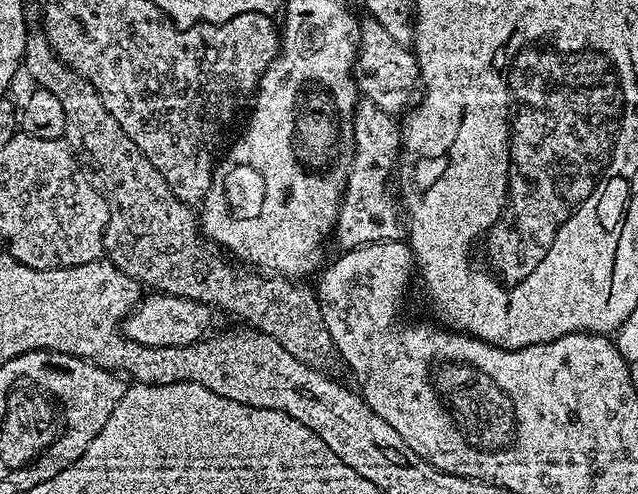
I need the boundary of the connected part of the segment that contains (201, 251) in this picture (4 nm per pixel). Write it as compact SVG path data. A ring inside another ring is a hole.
M33 32L25 43L25 53L22 62L25 73L36 80L35 84L41 89L52 92L62 103L66 115L66 131L63 139L70 144L77 154L82 155L83 160L92 164L96 172L95 180L102 190L103 197L109 207L109 221L104 231L103 256L118 267L118 271L126 271L141 286L149 290L164 294L172 294L178 298L188 298L192 302L200 302L215 310L220 309L241 317L245 326L259 329L261 333L270 335L294 355L294 359L302 359L310 367L321 371L328 371L332 360L337 360L338 354L334 343L330 339L330 331L326 331L326 323L322 315L322 307L316 298L316 290L311 284L301 283L299 280L286 277L284 274L264 274L254 271L238 271L237 266L231 260L223 261L221 254L206 240L194 212L193 206L182 203L170 191L166 179L158 175L158 167L138 151L134 139L118 127L118 119L106 111L106 103L98 99L98 91L82 75L78 75L61 61L60 57L50 47L50 43L44 38L43 32Z

